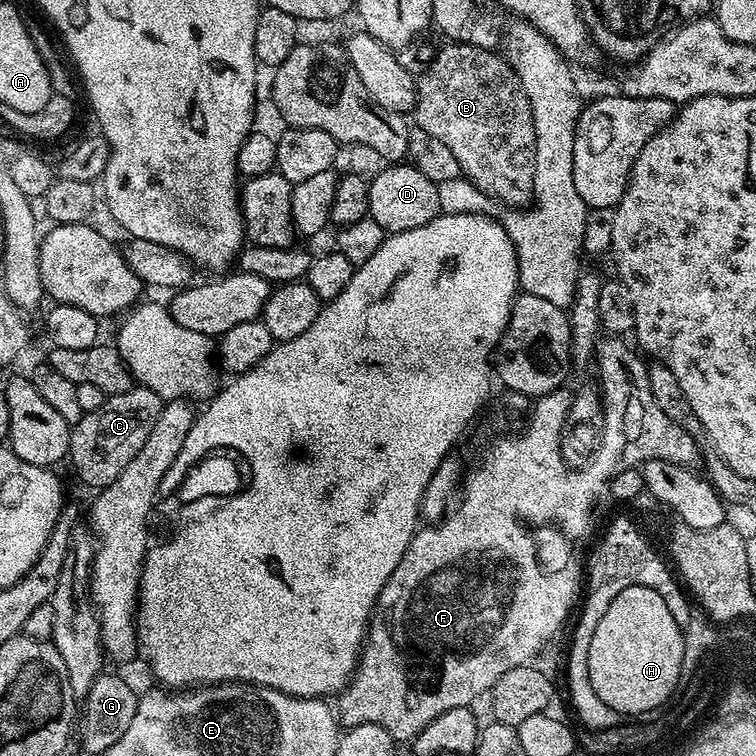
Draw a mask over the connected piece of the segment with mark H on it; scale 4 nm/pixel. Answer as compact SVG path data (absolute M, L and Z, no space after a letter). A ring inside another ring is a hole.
M630 586L622 590L622 594L610 602L606 614L602 614L598 630L594 630L594 638L590 638L590 646L586 649L586 671L598 698L614 710L633 714L655 707L663 709L672 692L677 691L683 650L684 632L678 622L674 622L674 614L670 614L666 602L662 602L662 594L646 586Z

